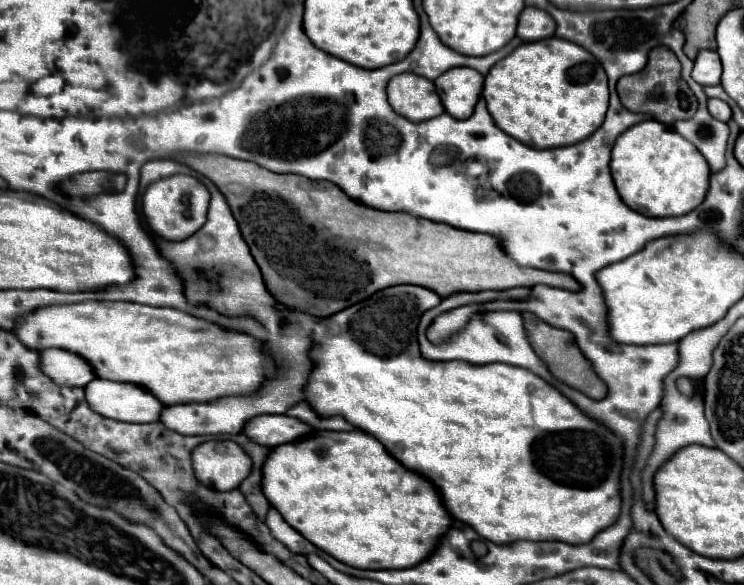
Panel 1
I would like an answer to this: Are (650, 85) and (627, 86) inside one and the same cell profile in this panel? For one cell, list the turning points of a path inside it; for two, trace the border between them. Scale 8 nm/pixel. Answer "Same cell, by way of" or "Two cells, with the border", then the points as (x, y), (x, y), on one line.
Same cell, by way of (638, 88)

